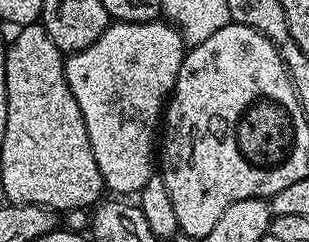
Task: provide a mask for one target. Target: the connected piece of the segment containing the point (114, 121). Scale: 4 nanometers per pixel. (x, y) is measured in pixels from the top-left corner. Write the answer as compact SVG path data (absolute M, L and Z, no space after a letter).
M155 19L142 24L110 23L109 29L98 40L91 42L87 50L74 52L66 59L65 77L71 92L75 94L75 102L79 102L87 126L89 145L110 193L140 194L143 186L147 186L149 179L155 175L155 141L186 51L187 45L180 30L168 22Z

